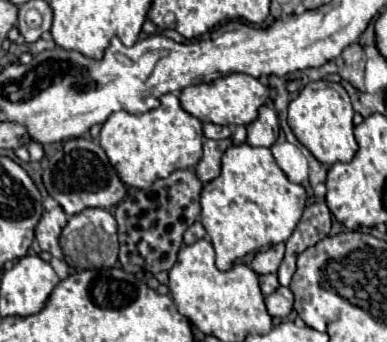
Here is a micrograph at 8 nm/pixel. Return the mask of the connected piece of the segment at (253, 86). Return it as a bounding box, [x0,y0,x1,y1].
[179,74,273,126]

